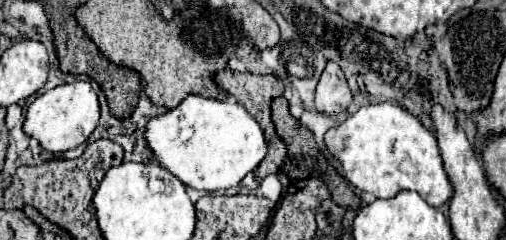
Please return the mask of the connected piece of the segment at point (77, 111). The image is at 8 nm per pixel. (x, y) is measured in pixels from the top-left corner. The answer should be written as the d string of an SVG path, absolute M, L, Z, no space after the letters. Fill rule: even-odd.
M75 80L37 96L33 104L27 108L23 132L35 138L47 152L61 154L83 144L95 130L97 122L99 122L99 102L93 86L87 80Z

